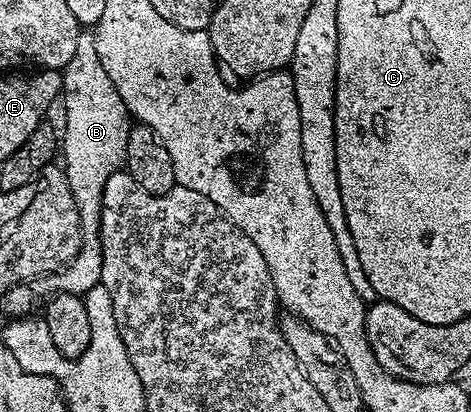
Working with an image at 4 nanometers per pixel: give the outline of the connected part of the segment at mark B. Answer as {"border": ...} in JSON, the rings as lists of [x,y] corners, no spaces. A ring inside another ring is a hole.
{"border":[[[81,30],[78,37],[78,45],[74,49],[74,57],[70,57],[68,64],[62,68],[64,76],[64,89],[62,92],[62,104],[64,103],[64,131],[62,127],[62,170],[70,181],[70,193],[74,193],[74,201],[80,210],[80,228],[84,243],[80,251],[66,267],[47,276],[49,292],[65,291],[83,296],[90,289],[100,286],[102,277],[102,249],[100,248],[100,214],[102,213],[102,189],[106,187],[106,181],[114,172],[124,167],[124,154],[126,153],[126,141],[133,124],[122,97],[118,97],[118,89],[114,89],[114,81],[106,73],[102,61],[98,58],[98,45],[95,34],[91,30]]]}

